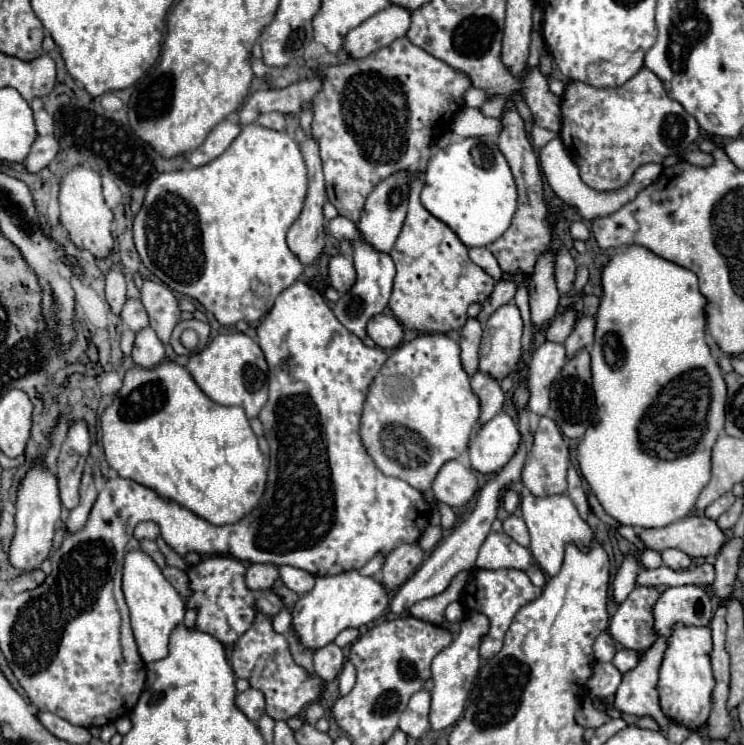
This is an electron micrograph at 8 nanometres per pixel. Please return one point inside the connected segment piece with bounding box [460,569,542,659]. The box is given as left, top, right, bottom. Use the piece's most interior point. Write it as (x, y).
(498, 594)

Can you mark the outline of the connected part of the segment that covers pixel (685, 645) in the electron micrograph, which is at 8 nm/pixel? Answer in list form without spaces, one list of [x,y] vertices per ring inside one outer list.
[[[676,623],[668,637],[668,647],[664,651],[664,659],[660,665],[660,681],[658,681],[658,697],[664,715],[688,729],[698,729],[708,721],[710,715],[710,693],[714,687],[714,675],[710,667],[710,651],[712,651],[712,635],[710,627],[688,627],[684,623]]]

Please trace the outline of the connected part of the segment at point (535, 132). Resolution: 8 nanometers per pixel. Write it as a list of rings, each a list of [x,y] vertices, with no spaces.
[[[536,125],[530,129],[530,139],[532,139],[534,147],[544,147],[554,137],[558,137],[558,135],[552,133],[552,131],[548,131],[548,129],[538,129]]]

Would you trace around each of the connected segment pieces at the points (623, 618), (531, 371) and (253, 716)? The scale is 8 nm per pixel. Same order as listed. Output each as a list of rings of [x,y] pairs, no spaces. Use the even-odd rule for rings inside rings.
[[[636,585],[610,619],[608,631],[614,641],[618,641],[624,649],[636,651],[640,657],[658,639],[652,619],[652,607],[658,597],[660,591],[656,587]]]
[[[546,341],[540,347],[532,351],[530,363],[528,363],[528,389],[530,389],[530,401],[528,409],[536,415],[546,415],[550,407],[550,385],[552,379],[560,373],[560,367],[568,361],[564,345]]]
[[[252,687],[236,697],[236,705],[238,705],[238,709],[240,709],[250,721],[254,721],[254,723],[256,723],[256,721],[262,717],[262,713],[266,711],[266,701],[264,701],[262,691],[252,689]]]

